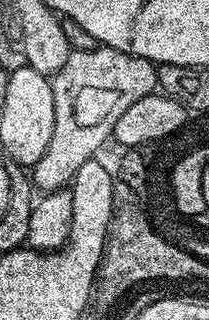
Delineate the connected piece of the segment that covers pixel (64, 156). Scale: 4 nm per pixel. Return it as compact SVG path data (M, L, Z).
M97 47L73 49L62 71L51 78L54 91L54 135L46 155L31 166L30 180L37 190L52 193L55 189L71 186L78 167L93 160L104 144L109 143L118 119L138 99L157 92L157 66L138 55L117 49Z

